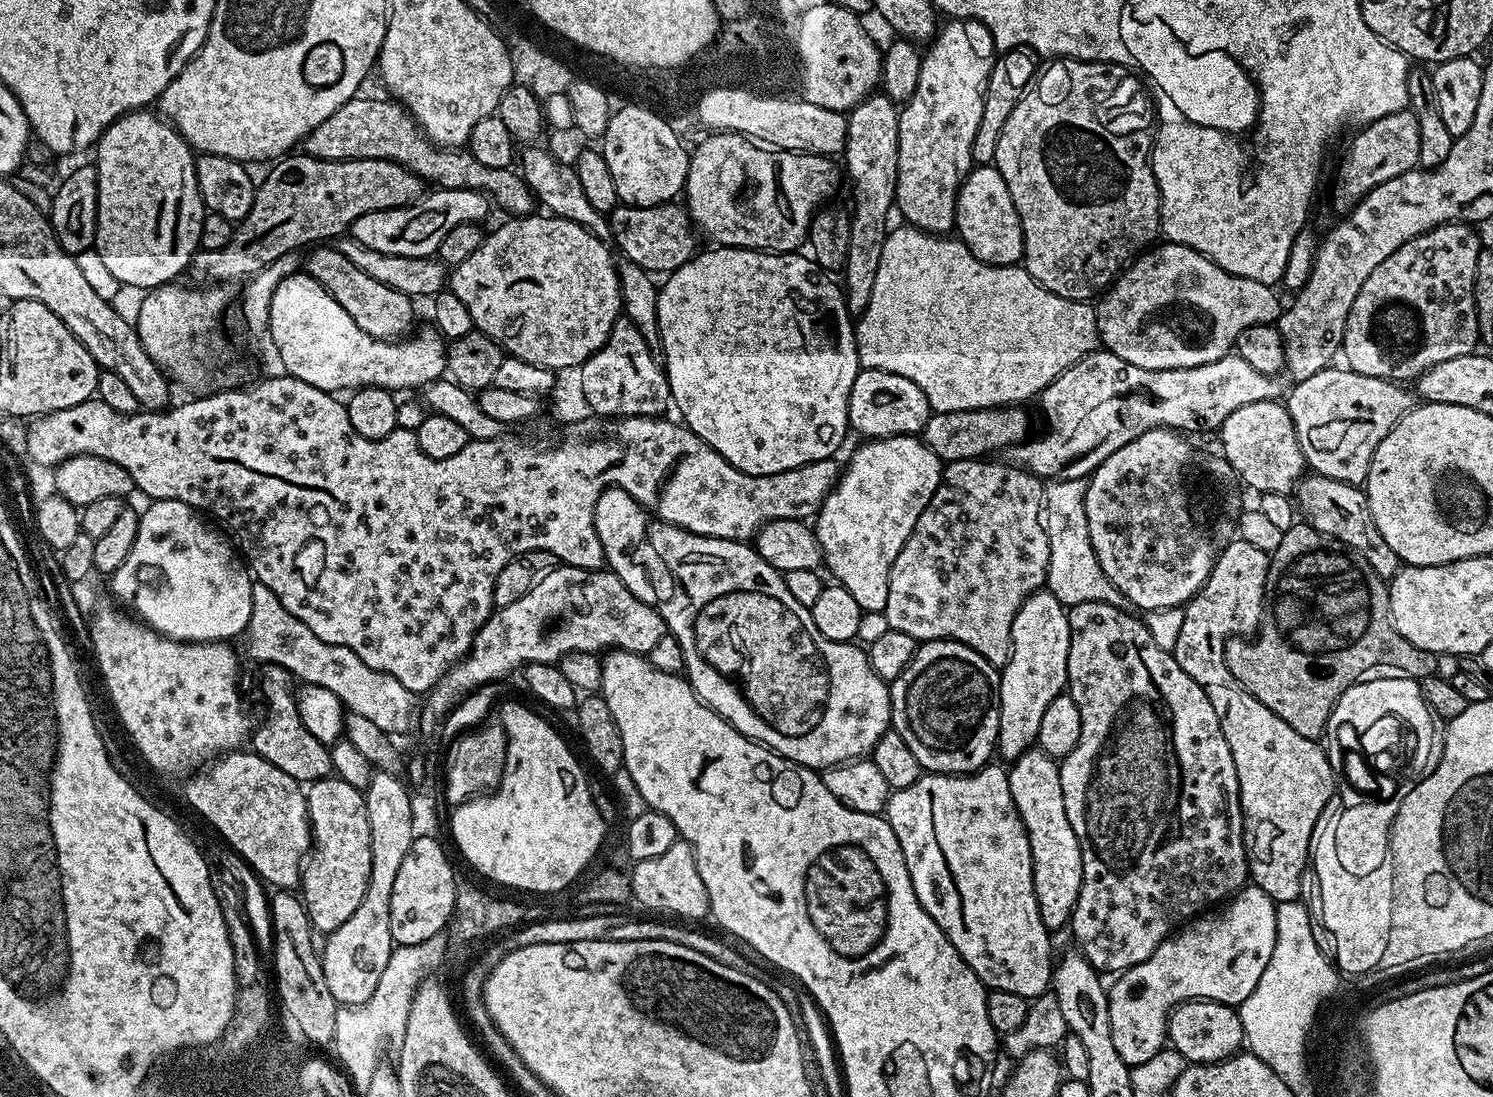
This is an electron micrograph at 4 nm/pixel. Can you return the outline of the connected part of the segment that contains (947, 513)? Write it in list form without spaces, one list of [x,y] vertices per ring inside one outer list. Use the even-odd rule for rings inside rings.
[[[977,458],[974,460],[949,460],[944,464],[944,473],[940,479],[938,490],[934,490],[934,498],[922,510],[910,538],[898,550],[898,558],[894,558],[894,566],[890,566],[890,586],[886,594],[886,606],[884,617],[889,628],[902,630],[902,634],[910,634],[918,642],[925,640],[957,640],[966,646],[970,646],[986,662],[990,662],[997,670],[1003,669],[1008,661],[1008,655],[1012,652],[1012,627],[1018,610],[1026,602],[1028,596],[1041,591],[1045,587],[1048,578],[1048,563],[1050,562],[1050,546],[1046,538],[1044,521],[1042,519],[1042,505],[1044,503],[1045,481],[1041,477],[1028,471],[1026,468],[1018,468],[1014,464],[1001,462],[996,458]]]

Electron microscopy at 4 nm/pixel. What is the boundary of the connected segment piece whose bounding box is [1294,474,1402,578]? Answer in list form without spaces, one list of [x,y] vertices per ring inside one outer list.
[[[1308,474],[1301,479],[1294,489],[1294,500],[1298,505],[1301,517],[1314,530],[1318,530],[1327,536],[1333,536],[1346,547],[1353,548],[1377,574],[1385,578],[1391,578],[1400,571],[1402,562],[1390,546],[1378,534],[1378,526],[1374,526],[1374,518],[1368,509],[1368,497],[1363,491],[1357,490],[1346,482],[1338,482],[1334,478]]]

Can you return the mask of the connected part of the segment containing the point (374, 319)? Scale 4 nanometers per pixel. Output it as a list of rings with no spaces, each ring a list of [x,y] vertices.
[[[316,246],[308,254],[308,260],[306,256],[307,275],[314,277],[324,288],[326,295],[334,298],[334,302],[338,302],[338,306],[342,306],[342,310],[346,310],[346,314],[350,314],[350,318],[354,318],[354,322],[362,326],[365,336],[373,336],[375,340],[399,340],[413,331],[412,319],[416,316],[415,310],[412,309],[413,297],[402,294],[398,290],[390,290],[390,286],[382,286],[382,282],[377,282],[363,270],[358,270],[358,266],[354,266],[354,262],[350,262],[350,258],[346,258],[337,247]]]

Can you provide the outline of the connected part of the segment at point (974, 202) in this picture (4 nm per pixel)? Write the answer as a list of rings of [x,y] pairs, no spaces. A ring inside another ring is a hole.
[[[976,166],[964,177],[956,199],[955,231],[974,258],[984,264],[1019,265],[1024,258],[1024,235],[1014,198],[1006,190],[1006,182],[994,166]]]

